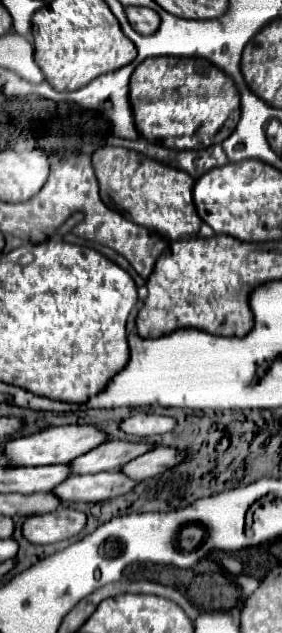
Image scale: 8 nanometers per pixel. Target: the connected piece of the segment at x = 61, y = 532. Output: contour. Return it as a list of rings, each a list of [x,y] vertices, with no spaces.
[[[58,507],[52,513],[32,515],[22,523],[22,535],[34,545],[56,543],[78,535],[86,525],[86,515],[72,507]]]

